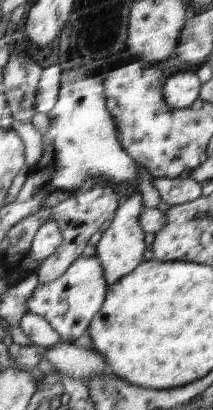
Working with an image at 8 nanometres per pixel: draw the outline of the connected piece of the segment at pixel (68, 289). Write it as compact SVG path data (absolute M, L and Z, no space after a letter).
M80 256L52 283L39 283L32 296L26 301L28 312L43 317L57 330L62 342L72 342L78 335L84 335L90 321L93 321L106 295L106 276L101 261L95 256Z

